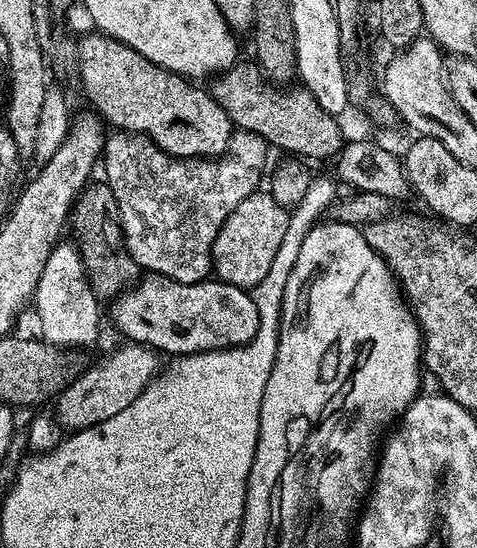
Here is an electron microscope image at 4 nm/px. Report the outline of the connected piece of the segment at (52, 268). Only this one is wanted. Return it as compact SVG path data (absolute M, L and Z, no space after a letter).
M58 244L49 255L35 288L33 303L37 305L37 317L42 340L61 349L85 347L99 333L100 302L91 287L89 276L76 246Z

